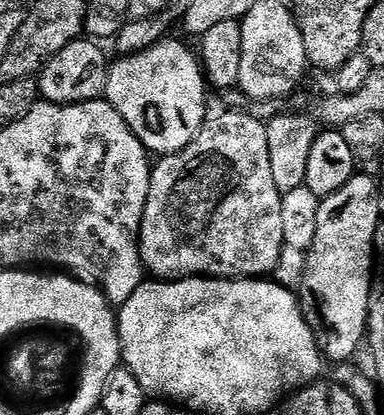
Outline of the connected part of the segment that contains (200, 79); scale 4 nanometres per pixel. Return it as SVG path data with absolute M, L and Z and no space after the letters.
M175 37L161 39L156 45L135 55L115 58L108 67L105 102L111 103L136 133L147 152L161 157L184 149L198 135L208 118L206 91L208 80L199 56Z

